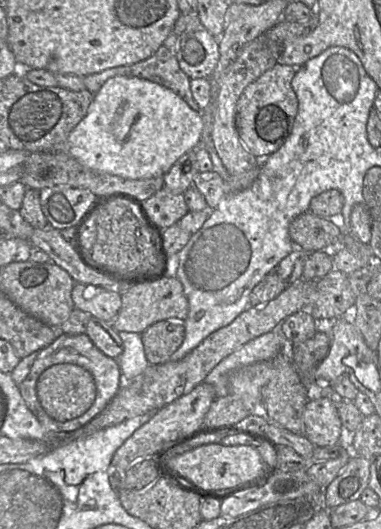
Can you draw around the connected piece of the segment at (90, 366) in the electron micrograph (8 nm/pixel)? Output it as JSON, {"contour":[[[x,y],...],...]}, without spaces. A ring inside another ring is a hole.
{"contour":[[[85,333],[79,335],[60,334],[49,346],[34,353],[37,353],[37,356],[31,370],[27,377],[18,386],[26,406],[35,417],[37,417],[38,407],[41,407],[37,395],[37,381],[39,376],[49,367],[60,363],[75,364],[90,372],[95,381],[96,398],[92,406],[81,416],[72,420],[60,422],[60,427],[63,429],[83,427],[89,423],[104,410],[125,382],[120,371],[118,360],[110,358],[102,353]]]}

